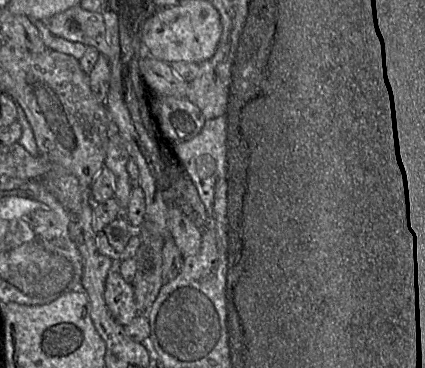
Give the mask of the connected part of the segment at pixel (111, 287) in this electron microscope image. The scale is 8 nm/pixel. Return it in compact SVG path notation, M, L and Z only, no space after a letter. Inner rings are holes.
M111 269L107 275L104 288L104 300L111 317L121 326L128 325L138 315L133 285L127 283L117 269Z

